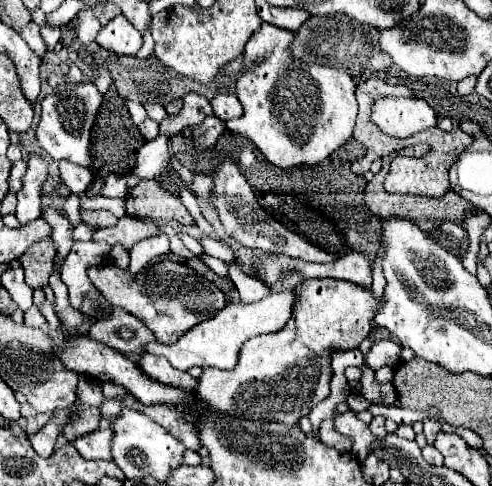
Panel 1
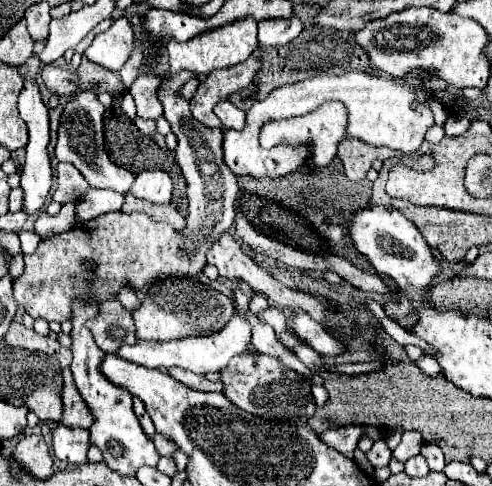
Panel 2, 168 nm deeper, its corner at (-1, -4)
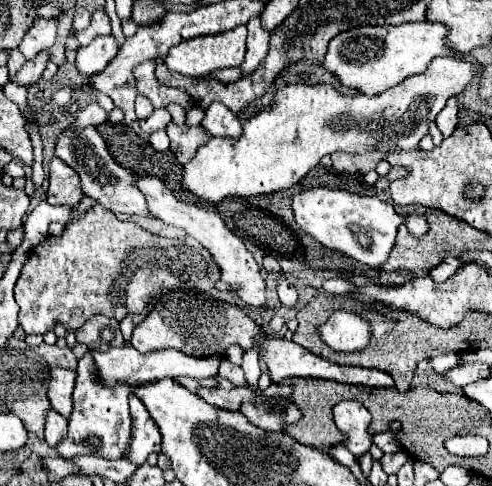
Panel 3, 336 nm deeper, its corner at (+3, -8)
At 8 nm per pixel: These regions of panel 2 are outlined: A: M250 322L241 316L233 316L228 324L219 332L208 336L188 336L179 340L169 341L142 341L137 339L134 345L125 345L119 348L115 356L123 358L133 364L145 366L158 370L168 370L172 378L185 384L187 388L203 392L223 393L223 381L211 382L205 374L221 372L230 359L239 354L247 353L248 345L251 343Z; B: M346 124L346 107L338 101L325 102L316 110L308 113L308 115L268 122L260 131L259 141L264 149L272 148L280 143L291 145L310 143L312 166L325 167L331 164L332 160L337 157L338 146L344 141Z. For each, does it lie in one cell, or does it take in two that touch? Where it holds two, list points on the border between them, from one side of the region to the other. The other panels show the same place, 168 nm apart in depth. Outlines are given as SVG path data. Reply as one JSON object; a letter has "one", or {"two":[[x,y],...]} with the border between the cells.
{"A":{"two":[[167,369],[179,366],[204,375]]},"B":"one"}

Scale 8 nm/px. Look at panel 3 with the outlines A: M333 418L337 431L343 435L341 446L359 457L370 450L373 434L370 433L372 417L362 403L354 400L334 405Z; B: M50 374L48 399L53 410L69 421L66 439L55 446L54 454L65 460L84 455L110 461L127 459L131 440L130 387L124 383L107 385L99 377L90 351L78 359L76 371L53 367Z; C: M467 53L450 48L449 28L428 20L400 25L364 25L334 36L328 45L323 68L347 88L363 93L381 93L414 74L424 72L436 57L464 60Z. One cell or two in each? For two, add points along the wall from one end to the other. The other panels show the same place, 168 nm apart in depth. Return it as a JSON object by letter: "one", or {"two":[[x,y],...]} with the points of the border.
{"A":"one","B":{"two":[[76,371],[72,395],[69,419]]},"C":"one"}

